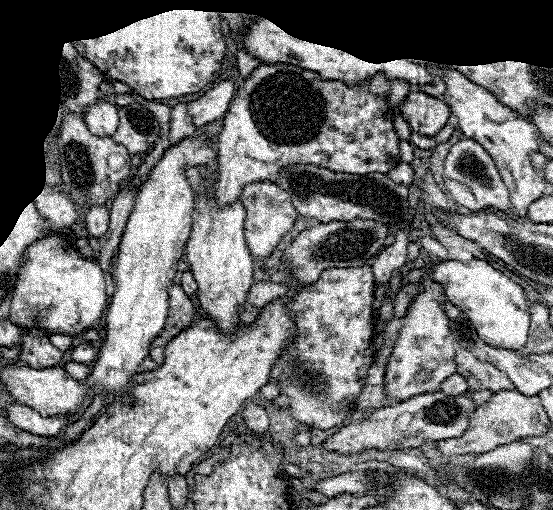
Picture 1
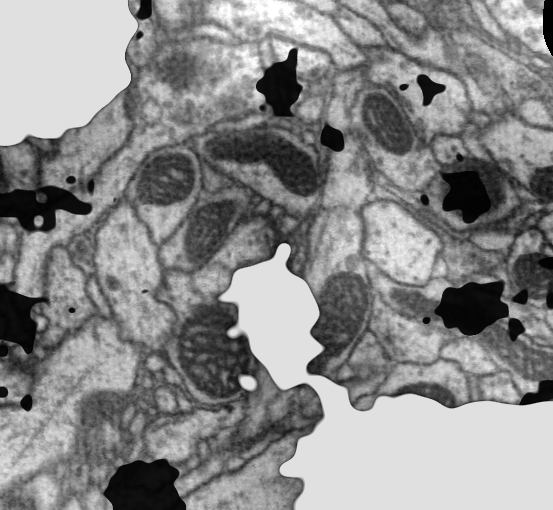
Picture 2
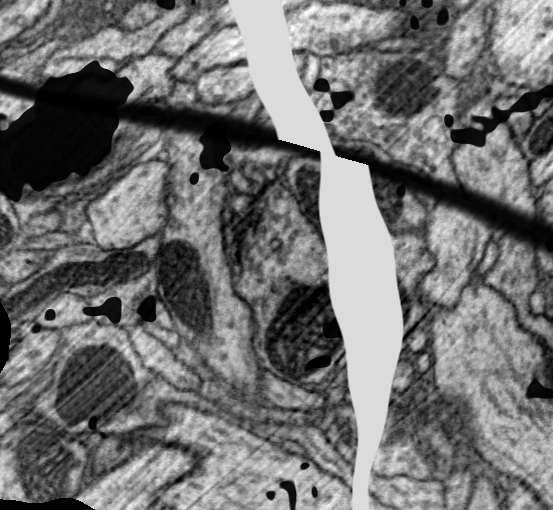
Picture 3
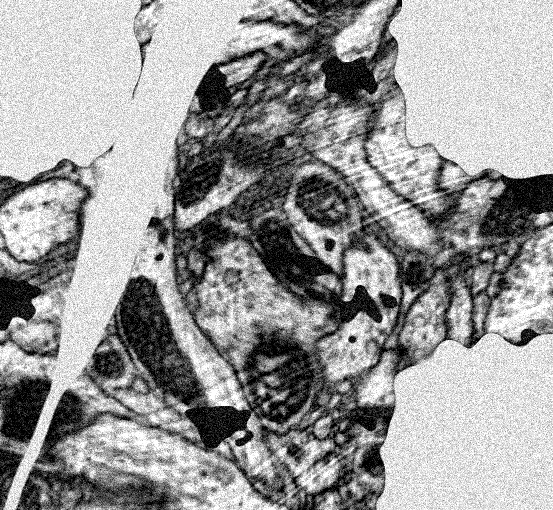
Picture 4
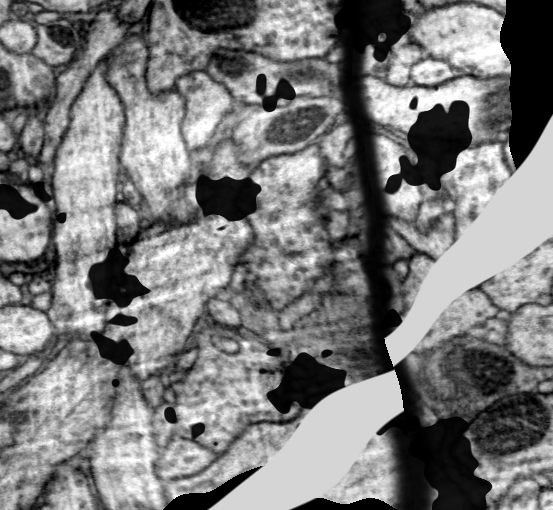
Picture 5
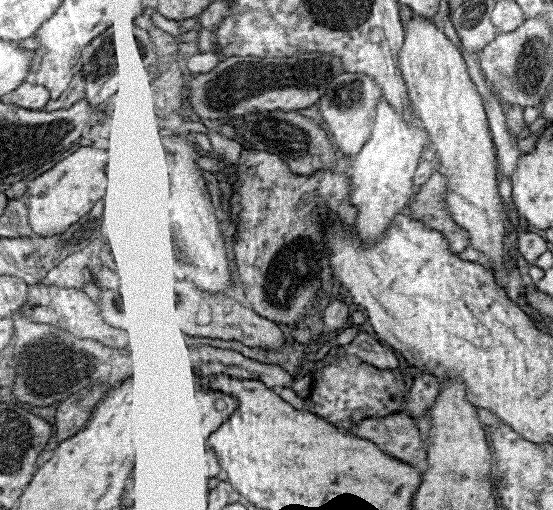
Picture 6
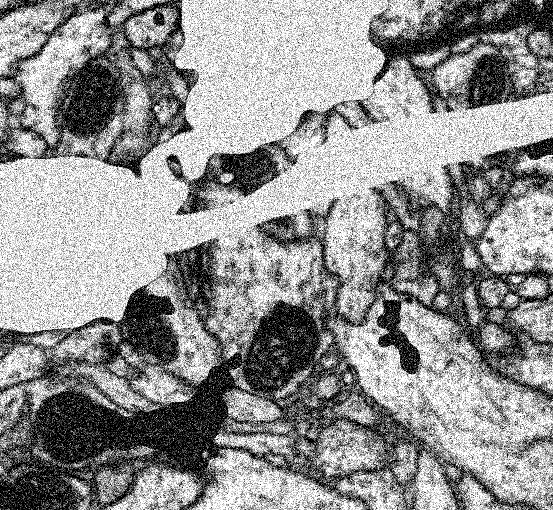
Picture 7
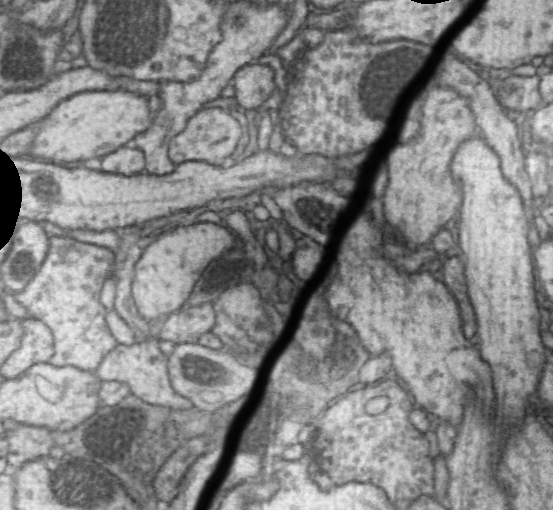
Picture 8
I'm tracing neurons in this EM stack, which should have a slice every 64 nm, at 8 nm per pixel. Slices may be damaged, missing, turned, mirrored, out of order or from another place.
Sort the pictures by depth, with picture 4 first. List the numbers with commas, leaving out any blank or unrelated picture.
4, 2, 3, 7, 6, 1, 5, 8

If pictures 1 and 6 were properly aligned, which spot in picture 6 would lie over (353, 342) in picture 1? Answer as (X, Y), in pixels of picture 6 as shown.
(252, 229)

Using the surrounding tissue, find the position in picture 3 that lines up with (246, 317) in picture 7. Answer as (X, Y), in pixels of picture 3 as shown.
(275, 286)

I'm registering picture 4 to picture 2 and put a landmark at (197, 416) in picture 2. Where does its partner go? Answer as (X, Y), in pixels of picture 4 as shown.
(295, 439)

